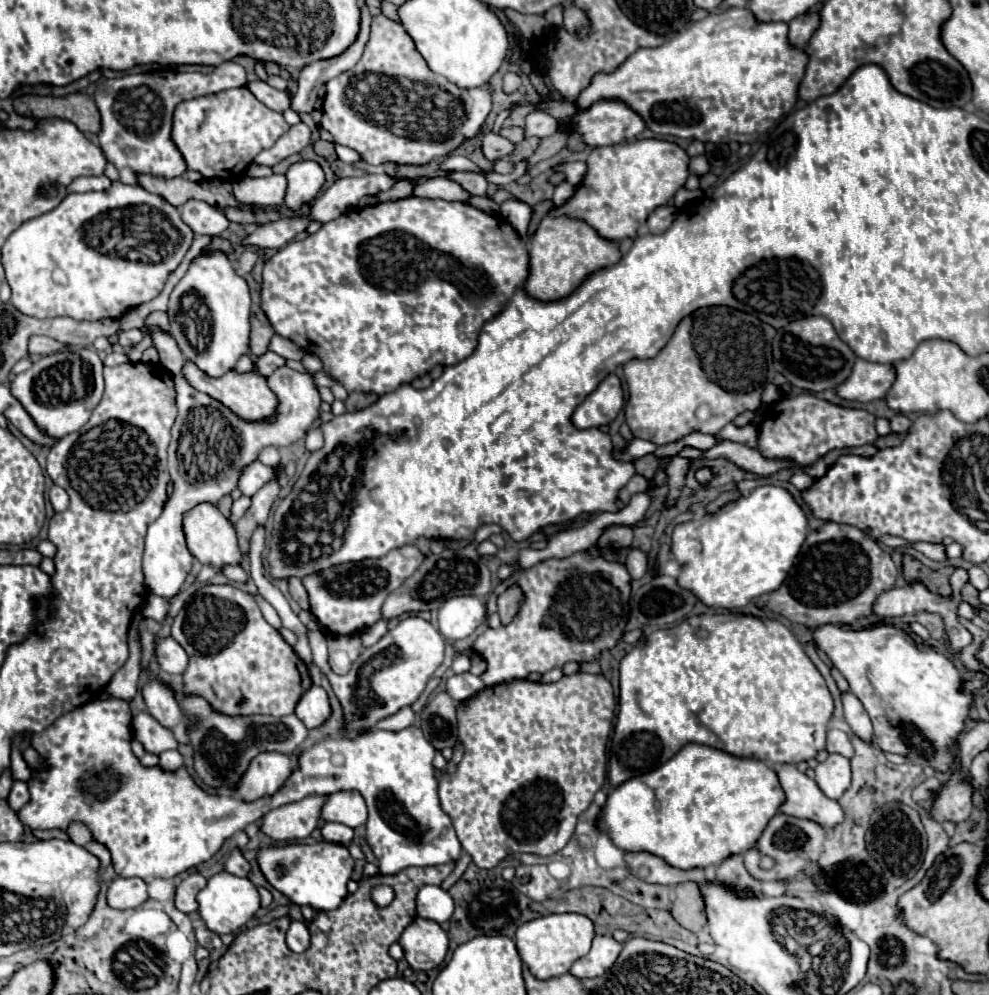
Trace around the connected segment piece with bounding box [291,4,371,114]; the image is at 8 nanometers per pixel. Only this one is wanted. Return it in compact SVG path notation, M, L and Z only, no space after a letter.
M361 4L361 10L363 10L363 30L359 32L359 38L355 40L355 46L351 46L351 50L347 50L347 54L341 54L339 58L311 62L301 70L301 74L297 78L297 92L291 100L291 108L295 112L301 114L301 112L313 110L319 88L327 80L351 70L351 66L355 66L355 62L361 58L363 46L365 46L367 36L369 36L369 24L371 24L371 16L369 16L369 10L367 10L365 4Z

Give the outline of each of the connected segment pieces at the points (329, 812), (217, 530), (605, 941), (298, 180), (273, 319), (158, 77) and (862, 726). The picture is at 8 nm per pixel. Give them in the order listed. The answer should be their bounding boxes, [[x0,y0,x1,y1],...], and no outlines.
[[323,792,367,828],[183,502,243,570],[571,936,621,978],[285,160,325,210],[261,198,529,396],[93,62,247,184],[841,692,873,742]]

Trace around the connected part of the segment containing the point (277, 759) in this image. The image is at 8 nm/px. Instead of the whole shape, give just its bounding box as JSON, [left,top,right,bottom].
[239,752,299,800]

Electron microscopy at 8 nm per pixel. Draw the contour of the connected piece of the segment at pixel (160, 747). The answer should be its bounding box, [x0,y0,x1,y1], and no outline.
[131,712,177,756]

